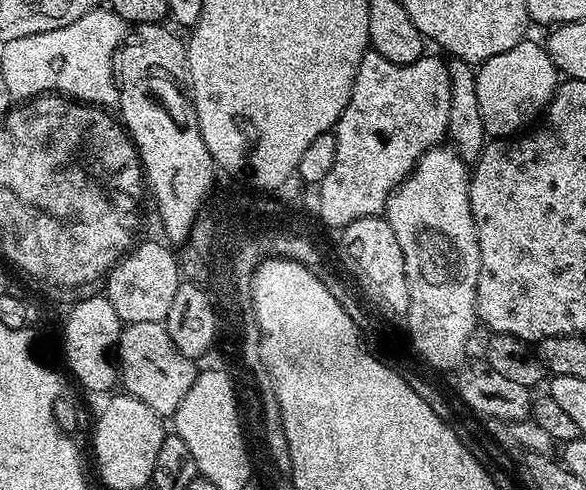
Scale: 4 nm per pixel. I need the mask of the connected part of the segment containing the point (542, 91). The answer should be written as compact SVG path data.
M524 40L516 44L516 48L508 48L508 52L500 52L500 56L492 56L487 62L481 63L476 70L476 100L480 103L480 116L484 119L484 128L491 139L517 135L525 131L526 126L534 117L541 115L549 106L554 91L560 81L559 67L550 59L550 53L541 41Z

